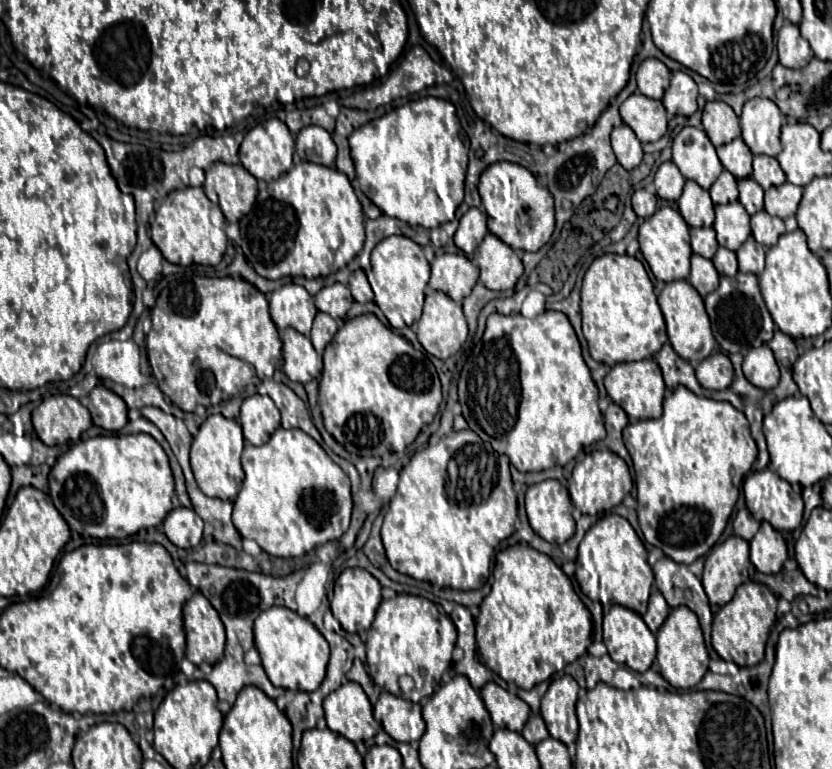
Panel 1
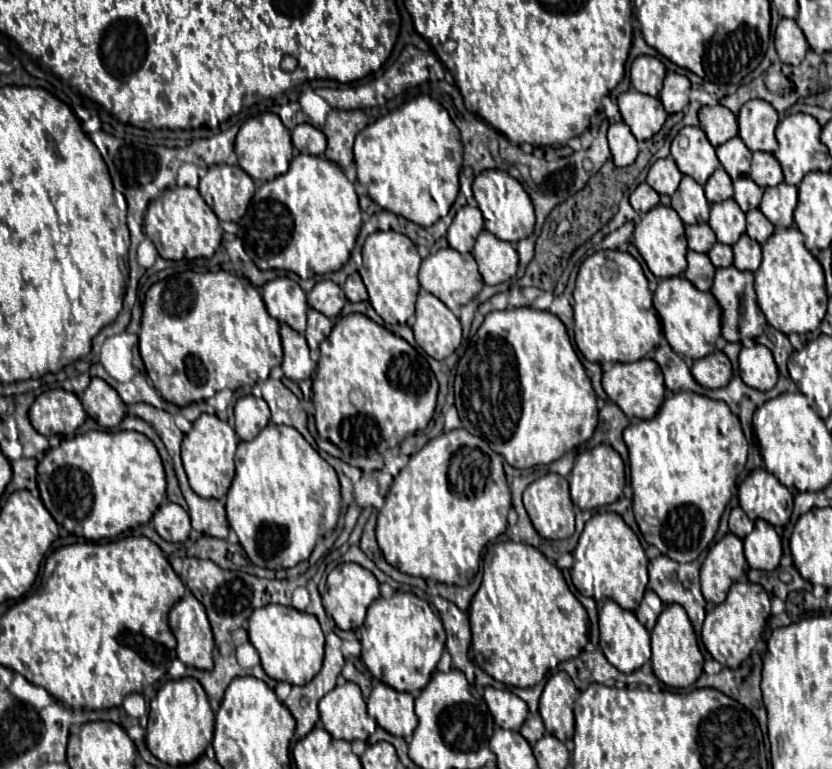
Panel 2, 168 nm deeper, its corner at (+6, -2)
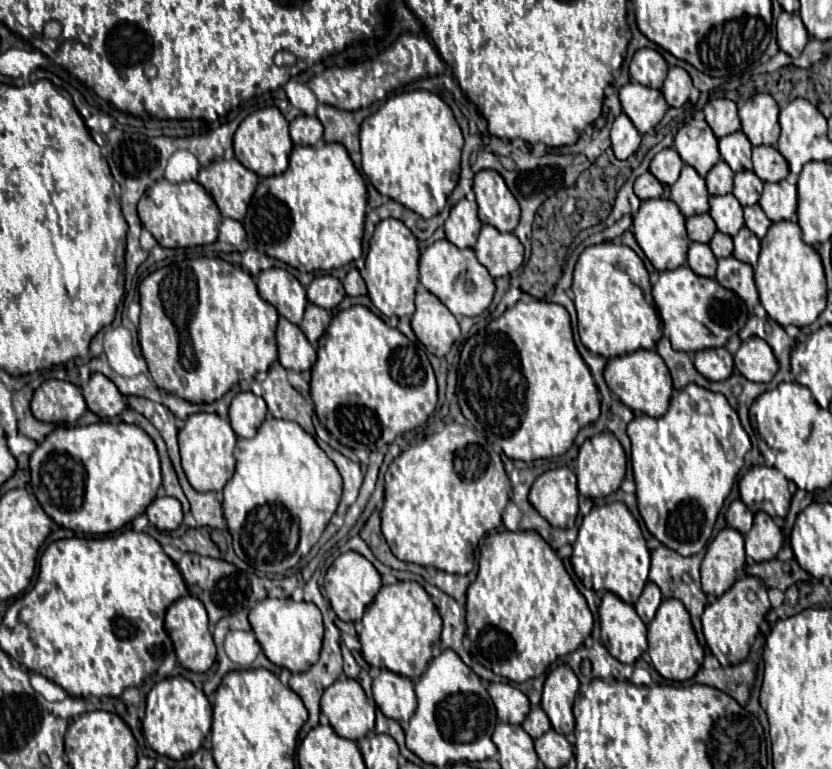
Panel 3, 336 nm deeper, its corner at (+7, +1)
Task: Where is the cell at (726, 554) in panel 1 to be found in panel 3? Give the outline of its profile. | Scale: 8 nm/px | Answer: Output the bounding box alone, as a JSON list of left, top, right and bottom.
[701,527,745,597]

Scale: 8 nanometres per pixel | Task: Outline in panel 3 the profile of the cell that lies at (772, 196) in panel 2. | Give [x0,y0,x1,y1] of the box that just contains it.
[759,179,797,221]

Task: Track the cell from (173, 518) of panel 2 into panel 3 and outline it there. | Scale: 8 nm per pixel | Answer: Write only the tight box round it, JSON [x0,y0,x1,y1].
[147,497,183,531]

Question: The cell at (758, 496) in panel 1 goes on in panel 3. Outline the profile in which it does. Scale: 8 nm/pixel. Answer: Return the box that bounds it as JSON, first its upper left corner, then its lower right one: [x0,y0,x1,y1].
[739,467,791,517]

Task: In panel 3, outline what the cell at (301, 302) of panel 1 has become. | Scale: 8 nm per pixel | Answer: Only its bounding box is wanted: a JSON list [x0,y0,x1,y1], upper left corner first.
[257,269,307,325]

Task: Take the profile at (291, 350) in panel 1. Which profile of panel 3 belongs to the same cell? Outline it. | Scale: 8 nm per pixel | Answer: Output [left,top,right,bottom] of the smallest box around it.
[277,317,317,373]

